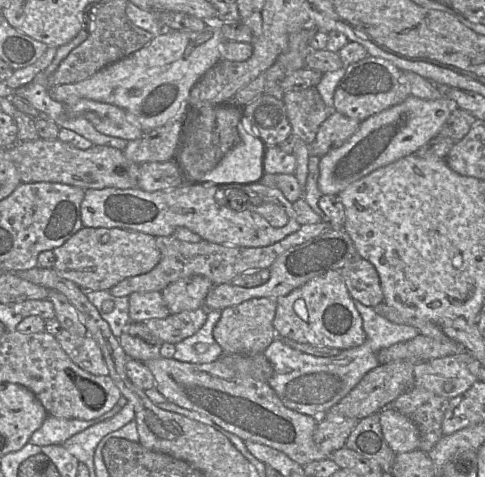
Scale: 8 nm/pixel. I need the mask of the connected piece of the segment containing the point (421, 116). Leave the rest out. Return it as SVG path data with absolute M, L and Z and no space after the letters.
M410 95L403 102L368 117L343 145L320 158L318 187L322 195L337 195L374 170L414 154L439 134L456 108L456 103L444 96L436 100L424 100Z

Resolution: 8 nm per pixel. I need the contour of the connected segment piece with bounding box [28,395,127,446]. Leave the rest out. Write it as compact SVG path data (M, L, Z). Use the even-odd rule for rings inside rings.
M121 395L118 402L111 410L92 420L64 419L47 416L41 427L31 435L28 443L37 446L46 446L51 444L62 445L67 439L75 434L87 429L90 426L112 418L120 412L126 403L126 397Z

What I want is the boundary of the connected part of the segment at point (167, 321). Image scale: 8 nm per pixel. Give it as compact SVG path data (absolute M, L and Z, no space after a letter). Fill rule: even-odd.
M202 306L196 310L170 314L163 319L150 319L144 323L147 330L162 342L177 344L194 335L204 325L207 311Z

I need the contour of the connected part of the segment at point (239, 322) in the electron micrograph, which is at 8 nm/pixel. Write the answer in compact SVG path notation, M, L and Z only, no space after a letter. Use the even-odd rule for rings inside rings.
M253 298L236 306L230 306L221 311L221 316L215 324L212 334L224 353L255 355L263 354L265 349L276 338L273 327L276 301L270 298Z

